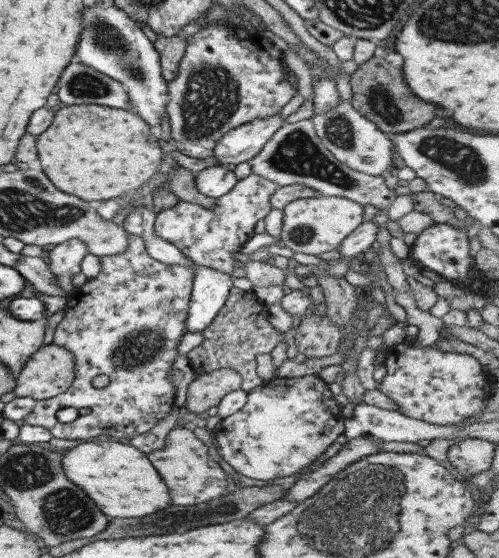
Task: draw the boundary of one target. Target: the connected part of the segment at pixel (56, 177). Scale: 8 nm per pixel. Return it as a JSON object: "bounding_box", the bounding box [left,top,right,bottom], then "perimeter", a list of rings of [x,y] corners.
{"bounding_box":[36,105,162,204],"perimeter":[[[100,105],[66,106],[54,114],[54,122],[46,132],[38,136],[36,142],[38,156],[46,176],[62,192],[70,192],[85,202],[98,204],[118,198],[128,190],[136,190],[148,182],[162,162],[162,147],[158,135],[138,113],[134,114],[121,108]]]}

